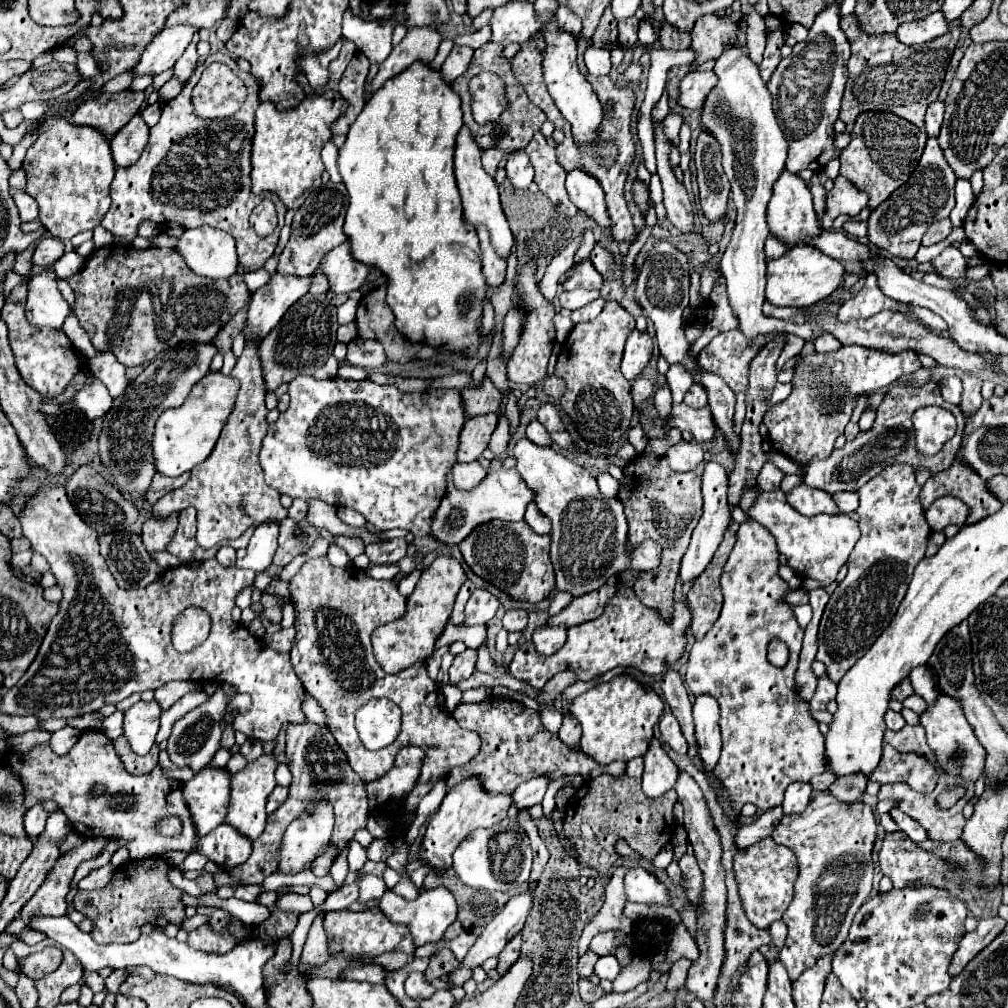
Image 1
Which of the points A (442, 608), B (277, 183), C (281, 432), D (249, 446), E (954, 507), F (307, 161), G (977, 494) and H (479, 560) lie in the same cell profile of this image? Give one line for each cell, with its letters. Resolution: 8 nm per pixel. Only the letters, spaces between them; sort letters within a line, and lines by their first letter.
A
B F
C
D
E
G
H

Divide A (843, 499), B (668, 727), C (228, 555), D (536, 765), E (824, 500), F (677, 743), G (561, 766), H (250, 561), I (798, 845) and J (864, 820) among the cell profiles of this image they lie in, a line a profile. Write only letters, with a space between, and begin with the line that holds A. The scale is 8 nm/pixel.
A
B F
C
D G
E
H
I J

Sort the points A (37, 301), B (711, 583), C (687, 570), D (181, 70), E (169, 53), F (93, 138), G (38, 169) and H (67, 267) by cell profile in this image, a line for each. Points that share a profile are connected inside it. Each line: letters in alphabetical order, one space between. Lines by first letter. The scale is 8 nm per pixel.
A
B
C
D
E
F G
H

